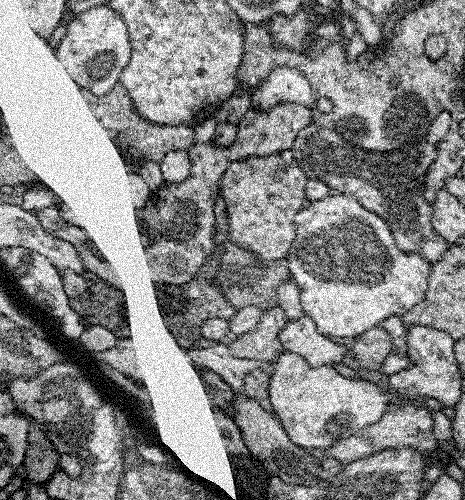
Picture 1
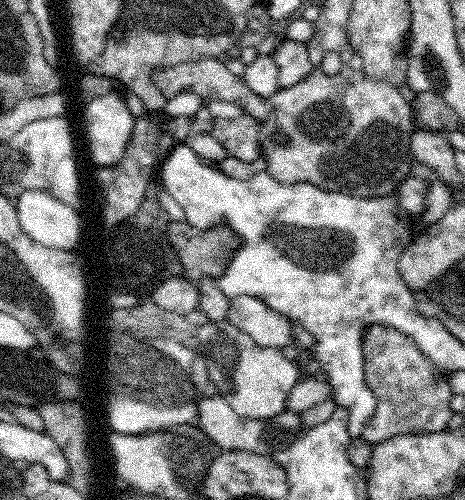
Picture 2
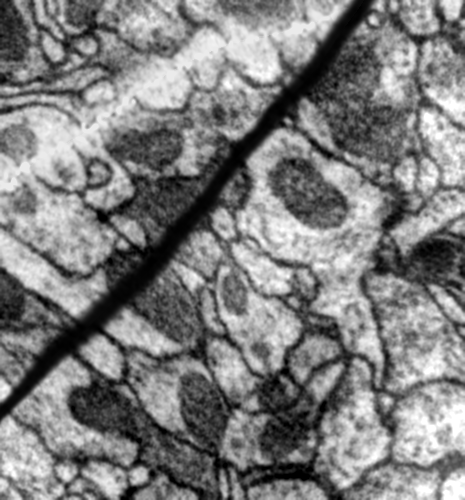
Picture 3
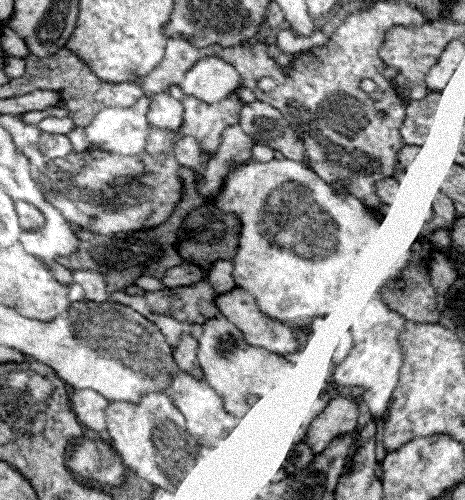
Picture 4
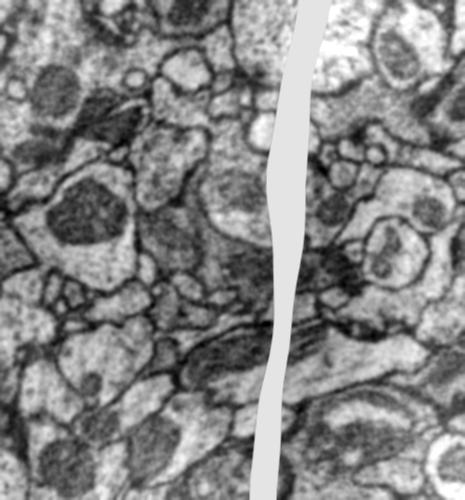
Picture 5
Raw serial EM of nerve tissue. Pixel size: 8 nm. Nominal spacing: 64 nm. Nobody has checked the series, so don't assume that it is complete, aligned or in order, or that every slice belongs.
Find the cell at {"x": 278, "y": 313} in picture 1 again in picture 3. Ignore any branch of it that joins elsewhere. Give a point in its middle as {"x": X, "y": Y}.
{"x": 193, "y": 249}

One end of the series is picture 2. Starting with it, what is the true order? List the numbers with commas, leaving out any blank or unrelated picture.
2, 3, 4, 5, 1

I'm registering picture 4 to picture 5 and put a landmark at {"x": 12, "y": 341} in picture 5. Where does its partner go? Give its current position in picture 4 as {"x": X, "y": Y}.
{"x": 372, "y": 383}

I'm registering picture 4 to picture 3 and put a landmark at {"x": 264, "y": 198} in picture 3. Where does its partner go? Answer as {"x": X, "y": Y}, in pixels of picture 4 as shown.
{"x": 264, "y": 241}

